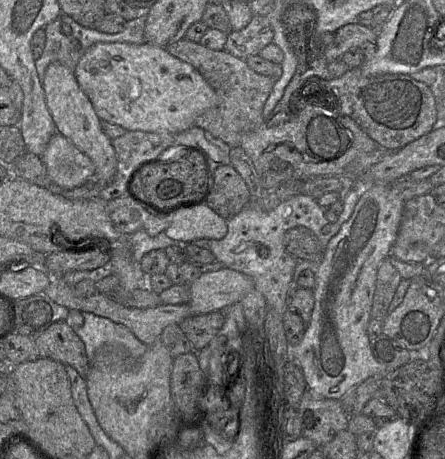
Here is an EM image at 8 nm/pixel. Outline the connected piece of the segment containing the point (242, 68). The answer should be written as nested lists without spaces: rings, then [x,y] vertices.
[[[186,38],[170,44],[166,49],[171,55],[196,69],[218,96],[218,105],[198,116],[194,126],[210,132],[233,148],[240,145],[244,134],[263,124],[263,108],[275,83],[271,76],[255,72],[245,59],[235,57],[225,49],[212,50]]]

